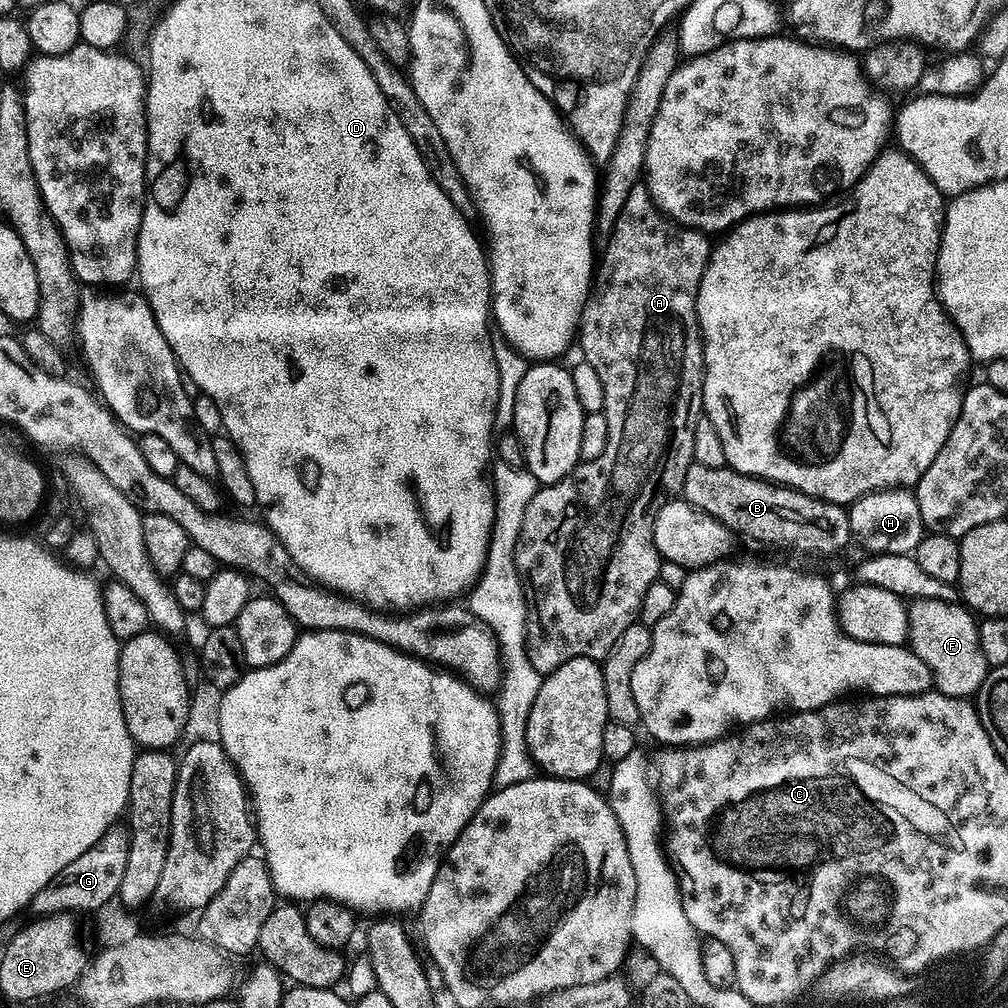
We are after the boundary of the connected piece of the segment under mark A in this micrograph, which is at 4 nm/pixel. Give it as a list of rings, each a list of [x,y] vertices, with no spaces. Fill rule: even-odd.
[[[639,183],[636,184],[634,188],[630,190],[630,194],[627,195],[626,202],[623,203],[622,212],[618,214],[617,221],[614,222],[613,233],[610,234],[609,238],[609,245],[599,257],[598,267],[594,272],[594,287],[588,297],[588,301],[584,307],[584,313],[580,319],[578,348],[580,344],[581,350],[584,351],[584,356],[582,356],[583,363],[594,366],[594,370],[598,370],[598,378],[602,381],[602,386],[606,390],[606,402],[604,403],[603,410],[604,417],[606,418],[606,430],[608,431],[606,434],[606,448],[602,450],[602,454],[598,454],[598,458],[586,460],[577,464],[570,474],[566,474],[558,482],[537,487],[534,498],[530,498],[530,504],[526,506],[526,514],[522,517],[522,528],[518,530],[518,540],[514,546],[514,566],[518,572],[518,578],[524,587],[524,602],[528,607],[528,616],[526,617],[526,624],[524,626],[524,629],[526,630],[526,642],[524,645],[526,646],[526,654],[530,658],[530,666],[534,666],[534,670],[538,670],[542,674],[558,670],[558,666],[562,666],[562,662],[570,662],[570,658],[590,658],[591,660],[603,661],[605,654],[610,650],[610,646],[614,646],[614,642],[618,642],[618,637],[622,635],[622,630],[626,630],[626,626],[637,623],[640,607],[642,606],[642,598],[646,598],[646,590],[650,590],[650,586],[657,583],[660,579],[660,562],[662,557],[659,550],[656,548],[654,530],[652,527],[656,521],[658,510],[683,489],[686,470],[694,463],[692,458],[692,455],[694,454],[694,411],[692,412],[692,407],[694,407],[695,404],[697,407],[698,401],[704,394],[704,341],[700,339],[700,323],[696,317],[696,291],[702,282],[702,274],[708,265],[708,254],[710,251],[710,243],[708,244],[708,240],[709,237],[705,235],[705,233],[698,232],[695,228],[679,227],[676,221],[668,219],[668,217],[657,208],[656,203],[652,201],[652,195],[648,193],[647,187],[645,187],[643,183]]]

